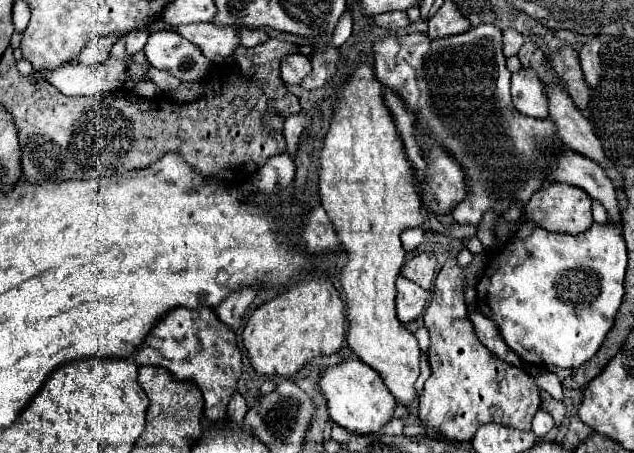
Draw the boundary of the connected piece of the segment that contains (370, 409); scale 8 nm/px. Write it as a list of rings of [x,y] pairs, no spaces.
[[[345,359],[343,363],[323,371],[319,379],[319,389],[327,399],[331,421],[355,435],[373,435],[379,433],[383,425],[393,419],[395,397],[387,391],[383,379],[375,369],[365,365],[361,359]]]

